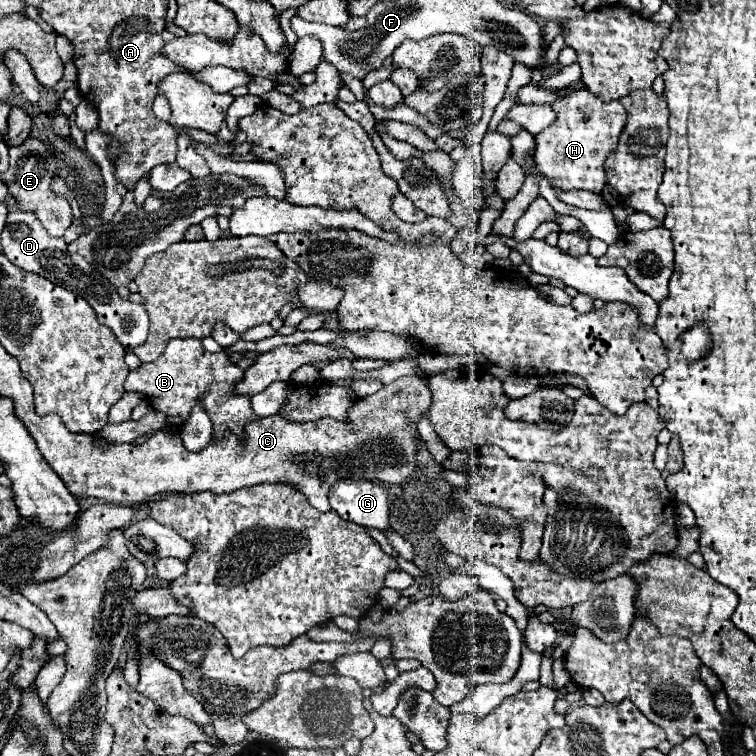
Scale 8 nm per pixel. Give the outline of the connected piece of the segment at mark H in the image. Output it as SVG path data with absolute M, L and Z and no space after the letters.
M586 88L556 100L552 108L556 112L556 120L548 128L544 128L544 132L534 136L536 168L558 192L588 190L600 194L606 186L604 160L614 152L620 140L620 132L624 132L628 112L620 102L604 104L602 100L596 100L596 96L592 96L592 92L588 92Z

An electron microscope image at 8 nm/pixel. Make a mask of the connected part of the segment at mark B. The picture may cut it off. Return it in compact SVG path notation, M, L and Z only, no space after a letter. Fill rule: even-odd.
M170 340L166 344L164 354L148 364L140 364L136 370L130 370L126 378L126 392L140 392L146 396L154 410L160 410L168 416L168 424L178 428L190 416L190 410L198 396L204 394L202 406L206 408L212 424L214 436L220 438L226 430L236 432L240 436L246 422L256 420L258 416L252 412L250 396L232 396L232 388L236 380L242 378L242 370L228 360L224 352L210 354L202 348L200 340Z

